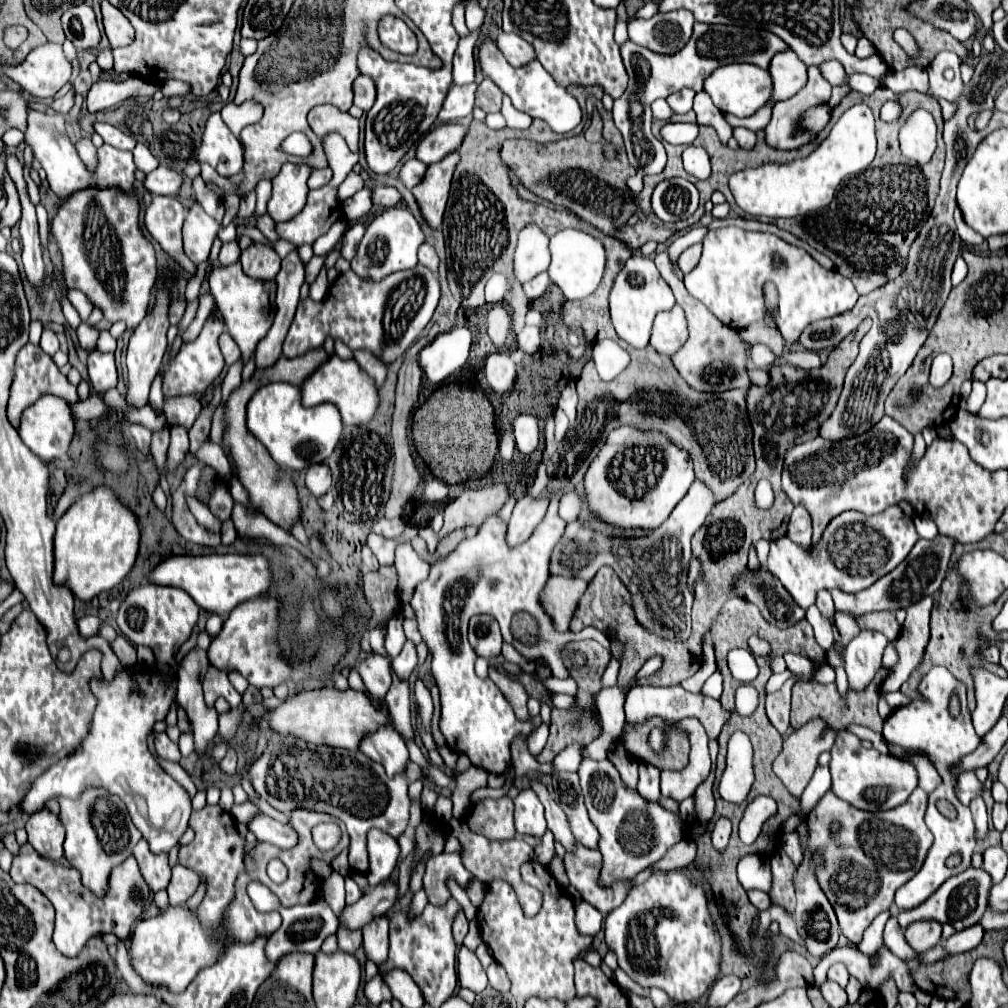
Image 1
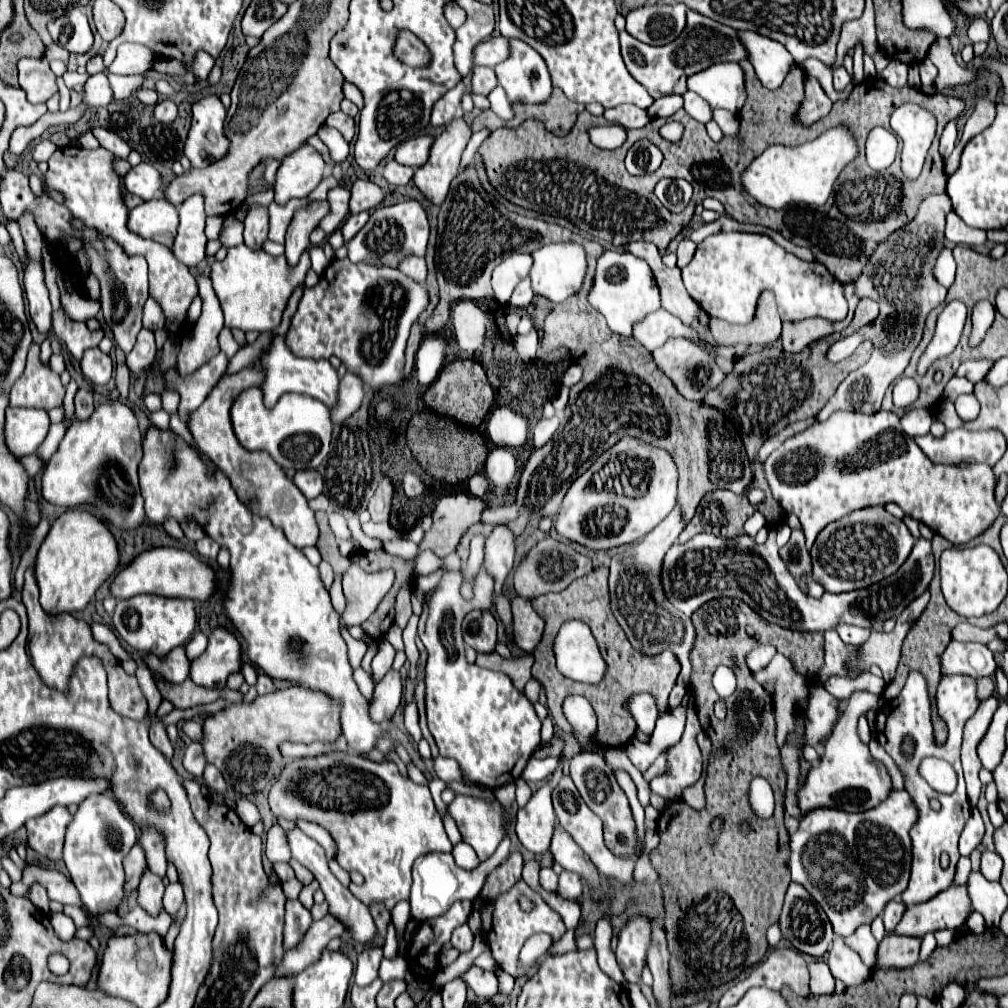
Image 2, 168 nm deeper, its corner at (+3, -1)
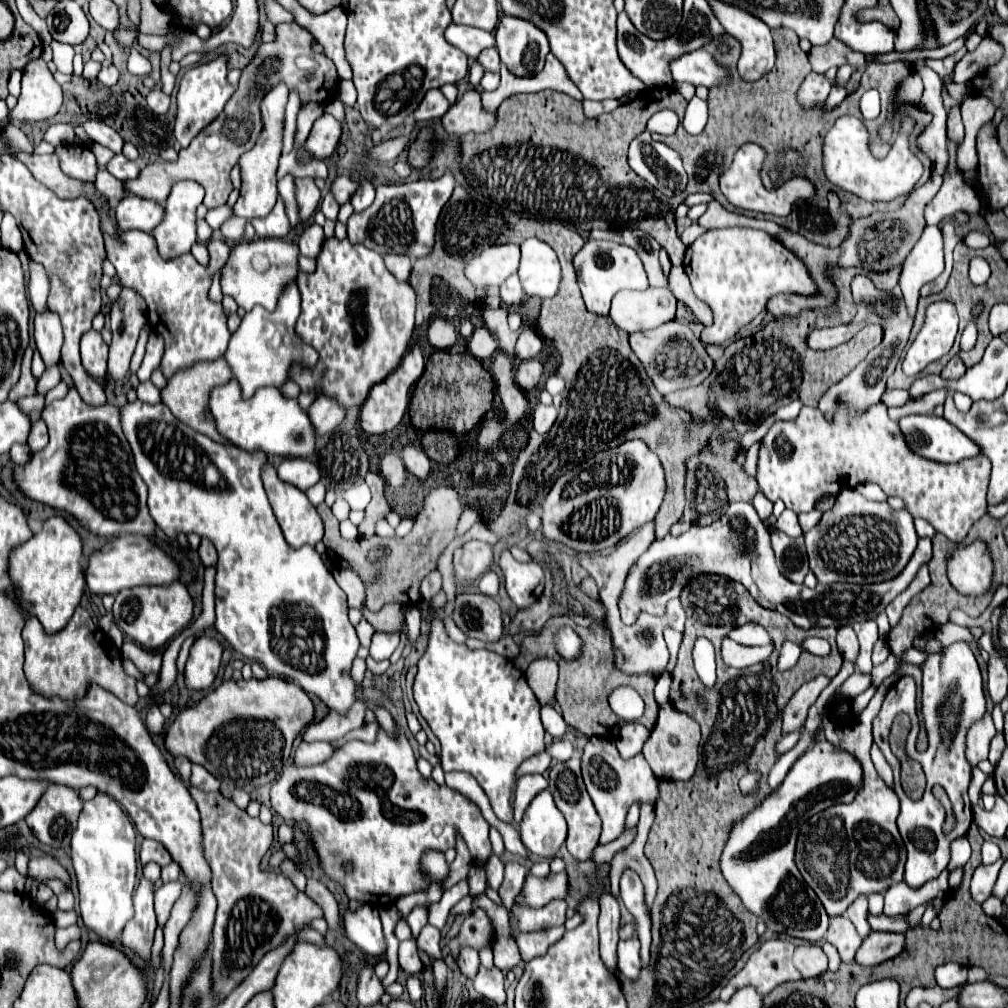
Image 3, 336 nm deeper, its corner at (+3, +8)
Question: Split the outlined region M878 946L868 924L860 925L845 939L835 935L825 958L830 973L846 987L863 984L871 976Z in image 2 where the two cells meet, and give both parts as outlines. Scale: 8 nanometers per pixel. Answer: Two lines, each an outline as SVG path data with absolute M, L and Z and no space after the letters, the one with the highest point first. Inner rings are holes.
M868 924L860 925L851 936L847 936L845 944L856 951L868 968L873 968L879 943L872 935L871 927Z
M835 935L825 960L834 979L842 980L846 987L863 984L872 973L856 951L845 944L843 936Z

